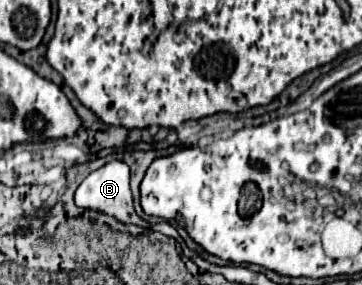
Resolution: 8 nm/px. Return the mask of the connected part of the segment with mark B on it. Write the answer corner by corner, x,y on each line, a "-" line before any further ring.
110,161
104,167
92,171
82,185
76,191
76,205
82,209
90,209
90,211
98,211
104,215
114,217
120,223
134,223
140,227
146,227
144,221
134,213
134,205
132,205
132,193
130,193
130,169
126,163
122,161

